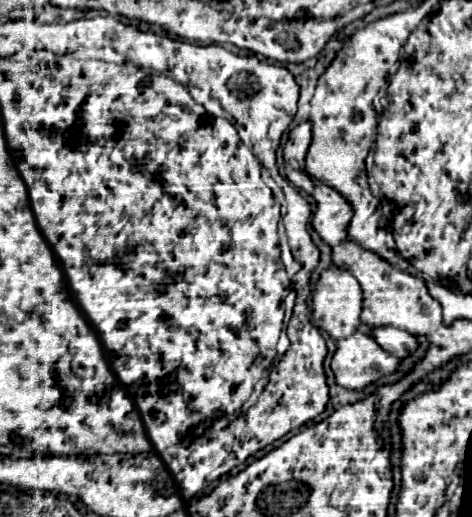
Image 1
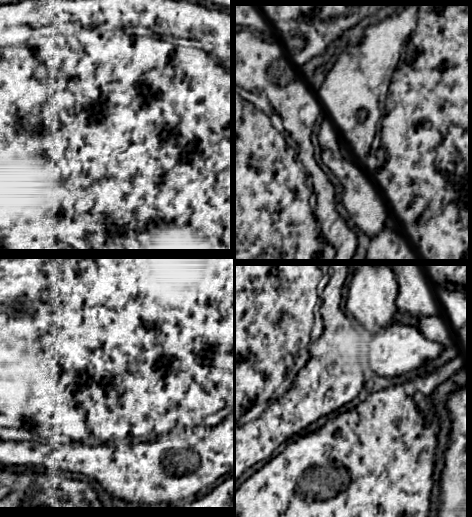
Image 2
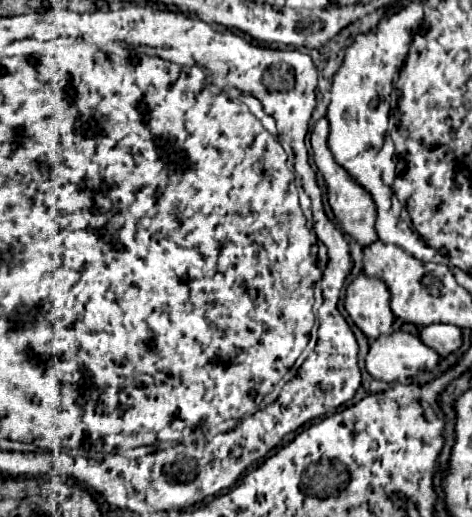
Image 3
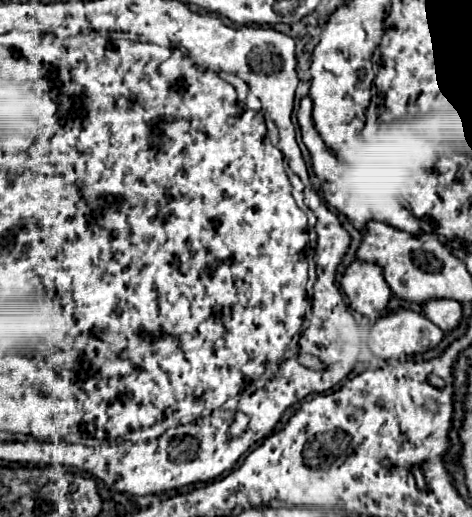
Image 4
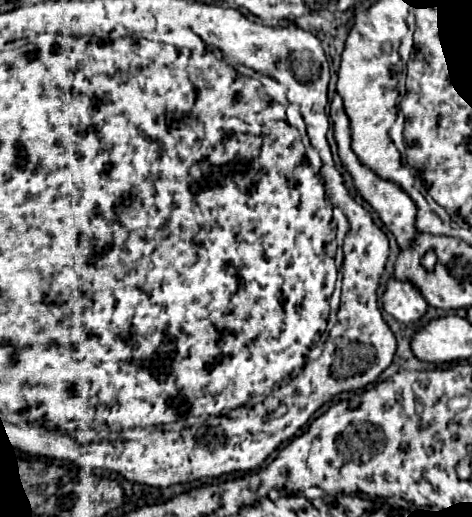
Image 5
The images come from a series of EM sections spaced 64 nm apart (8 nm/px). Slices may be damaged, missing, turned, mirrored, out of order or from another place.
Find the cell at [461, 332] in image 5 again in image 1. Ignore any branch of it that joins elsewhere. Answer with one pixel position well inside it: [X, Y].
[360, 361]

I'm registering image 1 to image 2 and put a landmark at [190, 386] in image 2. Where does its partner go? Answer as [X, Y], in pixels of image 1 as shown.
[155, 412]

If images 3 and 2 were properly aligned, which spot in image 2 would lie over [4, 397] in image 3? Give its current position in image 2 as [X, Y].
[4, 384]

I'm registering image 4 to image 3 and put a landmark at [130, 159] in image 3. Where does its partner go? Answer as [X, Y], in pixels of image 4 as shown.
[115, 146]

